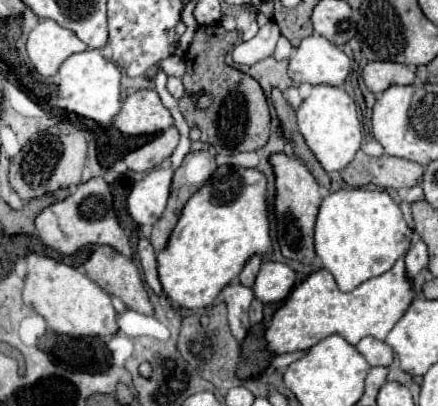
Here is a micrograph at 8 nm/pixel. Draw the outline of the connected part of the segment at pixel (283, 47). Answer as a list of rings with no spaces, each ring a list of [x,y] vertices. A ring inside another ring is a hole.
[[[281,37],[279,39],[279,43],[277,43],[277,49],[275,49],[275,59],[279,59],[279,61],[283,61],[283,59],[289,59],[289,55],[291,55],[291,51],[293,51],[293,47],[291,47],[291,43],[285,39],[285,37]]]

